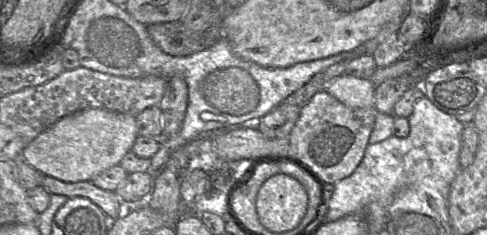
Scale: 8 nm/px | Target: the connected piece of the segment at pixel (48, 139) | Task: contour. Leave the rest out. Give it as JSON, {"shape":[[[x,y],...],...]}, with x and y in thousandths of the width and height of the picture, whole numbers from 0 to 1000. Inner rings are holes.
{"shape":[[[181,460],[133,494],[53,613],[43,664],[88,745],[156,779],[187,770],[211,728],[244,702],[269,643],[283,579],[273,489],[203,460]]]}

